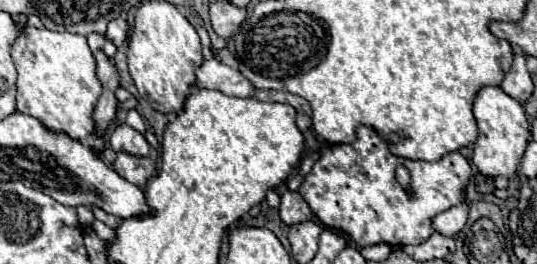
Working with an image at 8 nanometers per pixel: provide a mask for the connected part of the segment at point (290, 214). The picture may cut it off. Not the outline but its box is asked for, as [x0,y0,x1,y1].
[280,191,314,225]

